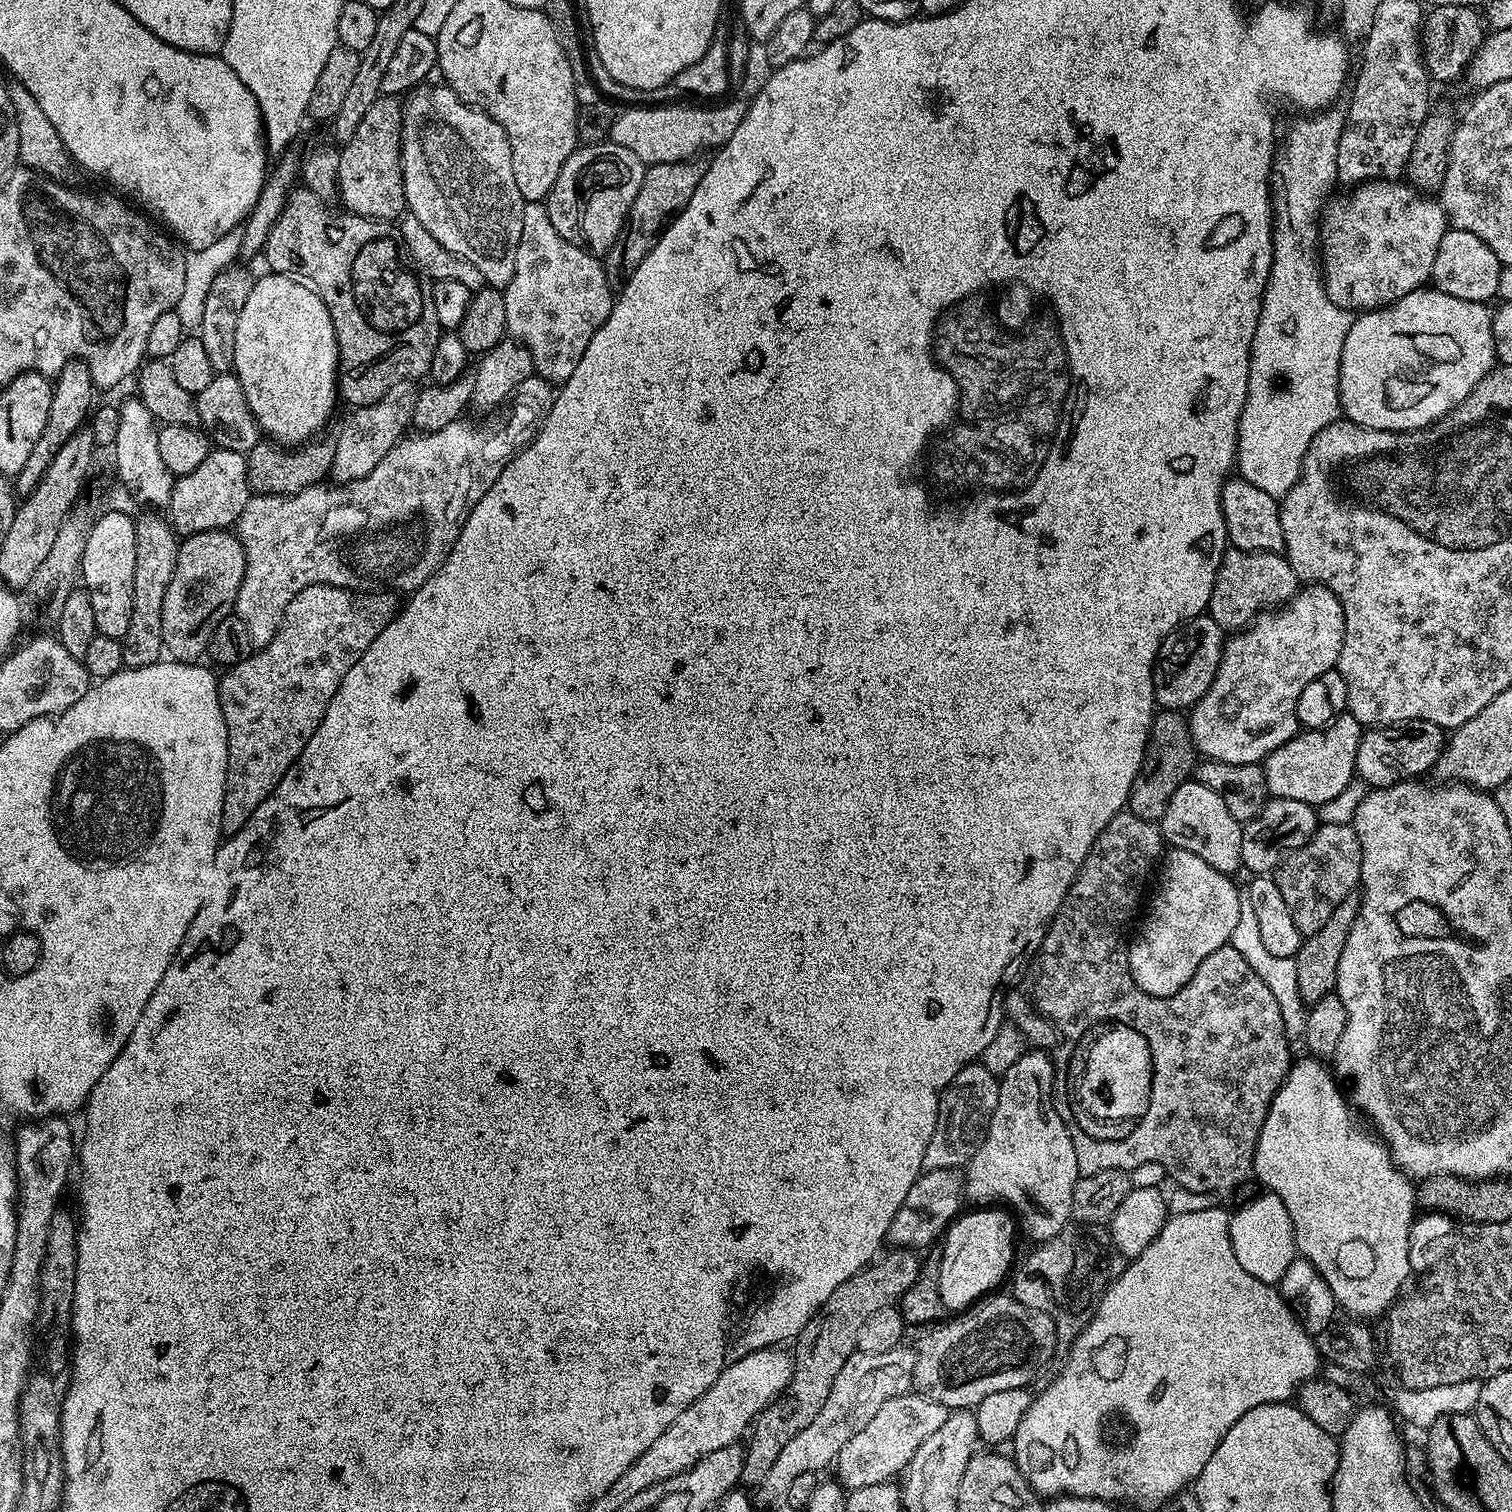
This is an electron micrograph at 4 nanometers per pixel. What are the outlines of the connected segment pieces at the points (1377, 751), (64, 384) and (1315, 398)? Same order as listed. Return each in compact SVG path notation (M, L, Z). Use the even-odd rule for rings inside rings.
M1407 720L1405 724L1369 727L1358 742L1356 776L1369 789L1389 788L1403 780L1423 777L1423 772L1431 773L1435 769L1445 743L1445 729L1425 720Z
M84 360L66 362L66 366L62 366L62 370L54 378L50 418L46 418L46 430L42 430L34 450L30 450L30 458L22 465L20 473L14 477L14 492L17 497L26 497L35 490L38 482L42 482L50 462L54 462L54 454L58 454L58 450L62 450L62 446L65 445L66 438L73 436L79 428L85 427L94 408L92 392L94 393L94 385L86 362Z
M1333 106L1327 110L1321 110L1305 115L1305 120L1296 120L1288 133L1283 133L1282 147L1274 161L1274 195L1272 196L1272 211L1274 219L1272 222L1272 269L1268 285L1264 291L1262 310L1258 318L1258 330L1254 330L1254 342L1252 343L1252 357L1250 358L1250 382L1246 394L1246 406L1242 406L1242 418L1238 422L1238 446L1236 447L1236 468L1239 475L1244 477L1246 482L1254 482L1266 494L1282 498L1292 489L1294 482L1298 482L1300 470L1304 467L1304 455L1308 452L1310 442L1322 429L1335 424L1341 419L1342 409L1340 406L1340 363L1342 362L1342 346L1346 342L1346 334L1350 334L1354 316L1349 309L1338 306L1328 296L1324 288L1324 277L1322 275L1322 241L1320 239L1320 226L1322 213L1333 195L1332 187L1337 187L1338 177L1338 140L1342 138L1344 129L1345 113L1339 112L1339 107Z

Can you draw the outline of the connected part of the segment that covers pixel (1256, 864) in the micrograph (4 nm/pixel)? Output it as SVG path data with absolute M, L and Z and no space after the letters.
M1294 798L1269 799L1264 809L1247 821L1242 830L1242 865L1252 874L1268 874L1276 865L1298 850L1309 840L1318 827L1318 812L1306 802L1294 802Z

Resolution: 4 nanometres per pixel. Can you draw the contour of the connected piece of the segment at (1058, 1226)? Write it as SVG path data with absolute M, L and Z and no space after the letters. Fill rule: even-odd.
M1025 1050L1022 1058L1018 1058L1018 1062L1014 1062L1014 1066L1010 1066L1010 1070L1006 1070L1004 1075L999 1077L998 1106L994 1110L994 1118L990 1118L986 1138L980 1149L968 1161L963 1173L965 1197L969 1201L972 1199L976 1203L973 1205L976 1206L1009 1204L1004 1206L1015 1213L1023 1235L1025 1232L1032 1242L1054 1238L1054 1234L1069 1227L1072 1220L1074 1186L1082 1175L1078 1158L1074 1154L1074 1142L1054 1103L1056 1072L1056 1067L1047 1052Z

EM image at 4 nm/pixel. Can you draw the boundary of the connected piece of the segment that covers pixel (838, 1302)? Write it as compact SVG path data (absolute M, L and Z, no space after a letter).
M893 1247L892 1252L885 1251L875 1262L863 1268L856 1276L851 1276L830 1298L814 1313L810 1322L800 1332L794 1347L794 1367L792 1381L784 1389L782 1395L765 1406L750 1429L752 1441L746 1444L744 1458L743 1483L759 1486L763 1484L766 1474L770 1474L770 1466L778 1462L778 1454L786 1447L786 1442L794 1438L826 1406L826 1398L830 1398L830 1390L838 1378L852 1353L856 1351L856 1335L858 1326L866 1322L866 1314L874 1314L882 1306L893 1306L910 1290L914 1278L918 1278L922 1260L915 1251L907 1248Z

